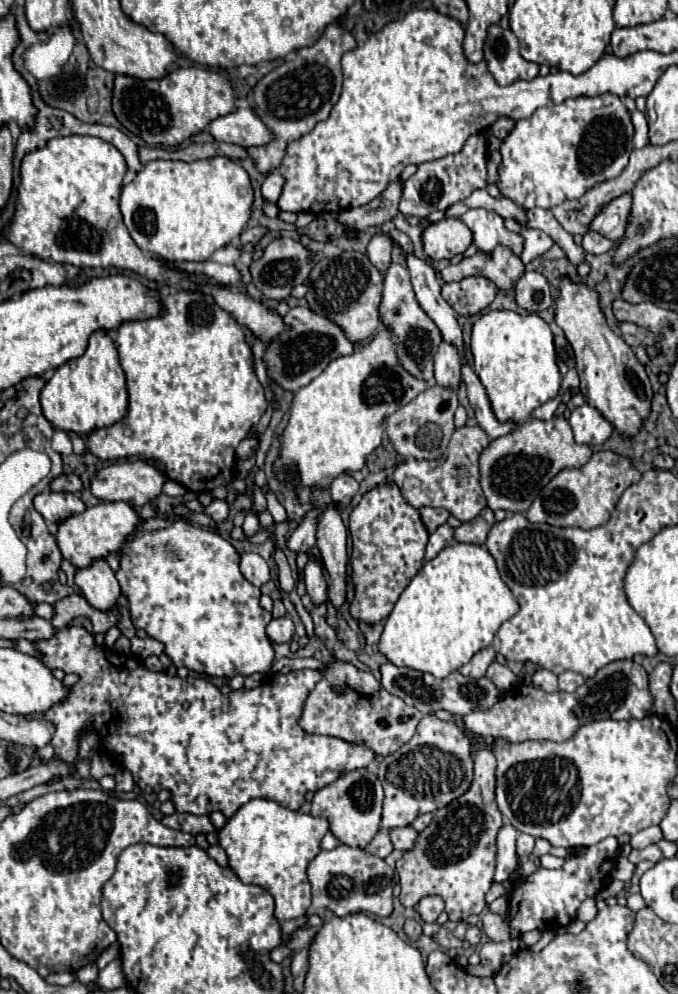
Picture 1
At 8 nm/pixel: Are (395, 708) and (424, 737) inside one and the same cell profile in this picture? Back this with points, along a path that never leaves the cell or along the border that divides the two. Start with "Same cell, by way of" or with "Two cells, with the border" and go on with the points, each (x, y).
Two cells, with the border (379, 758), (387, 756), (387, 754), (393, 754), (403, 744), (409, 742), (424, 715)

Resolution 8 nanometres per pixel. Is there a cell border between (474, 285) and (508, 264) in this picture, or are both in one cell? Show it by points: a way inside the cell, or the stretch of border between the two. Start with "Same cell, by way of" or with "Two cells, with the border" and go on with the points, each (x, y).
Two cells, with the border (442, 283), (459, 282), (459, 280), (469, 276), (484, 276), (495, 284), (498, 291)

